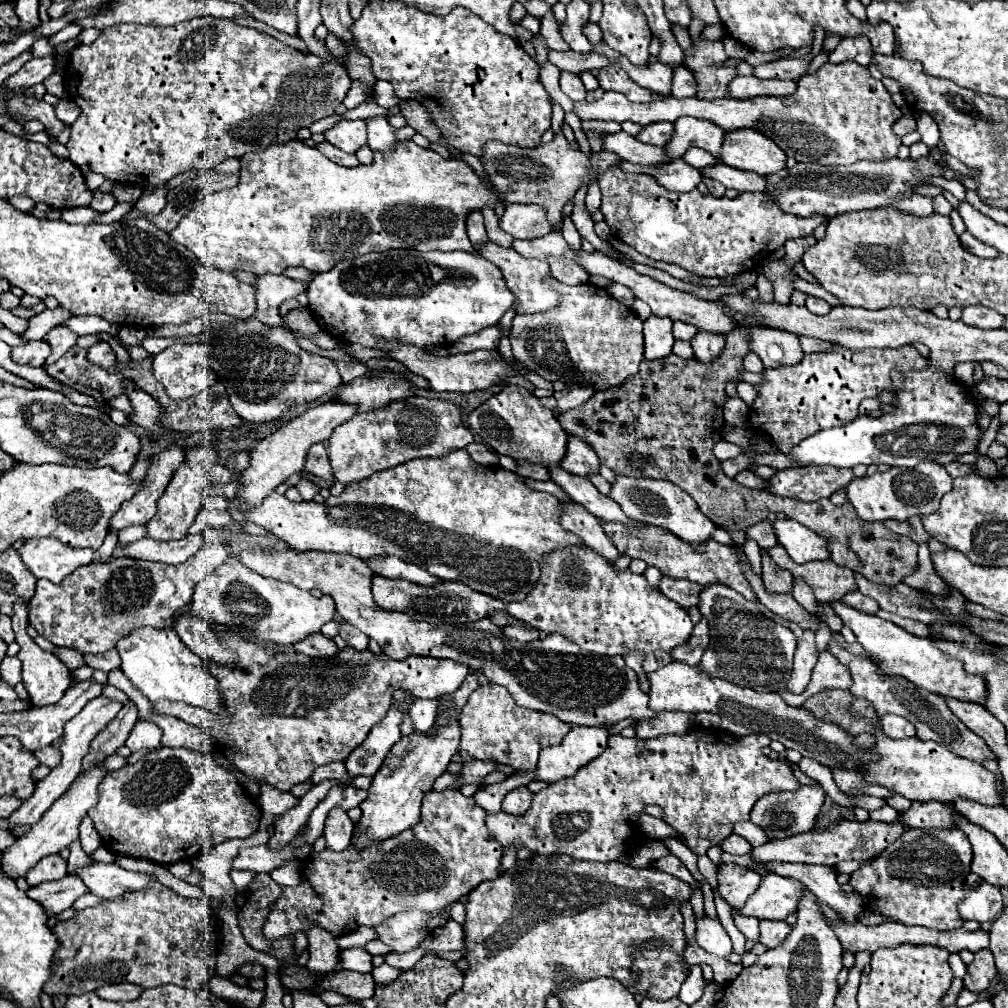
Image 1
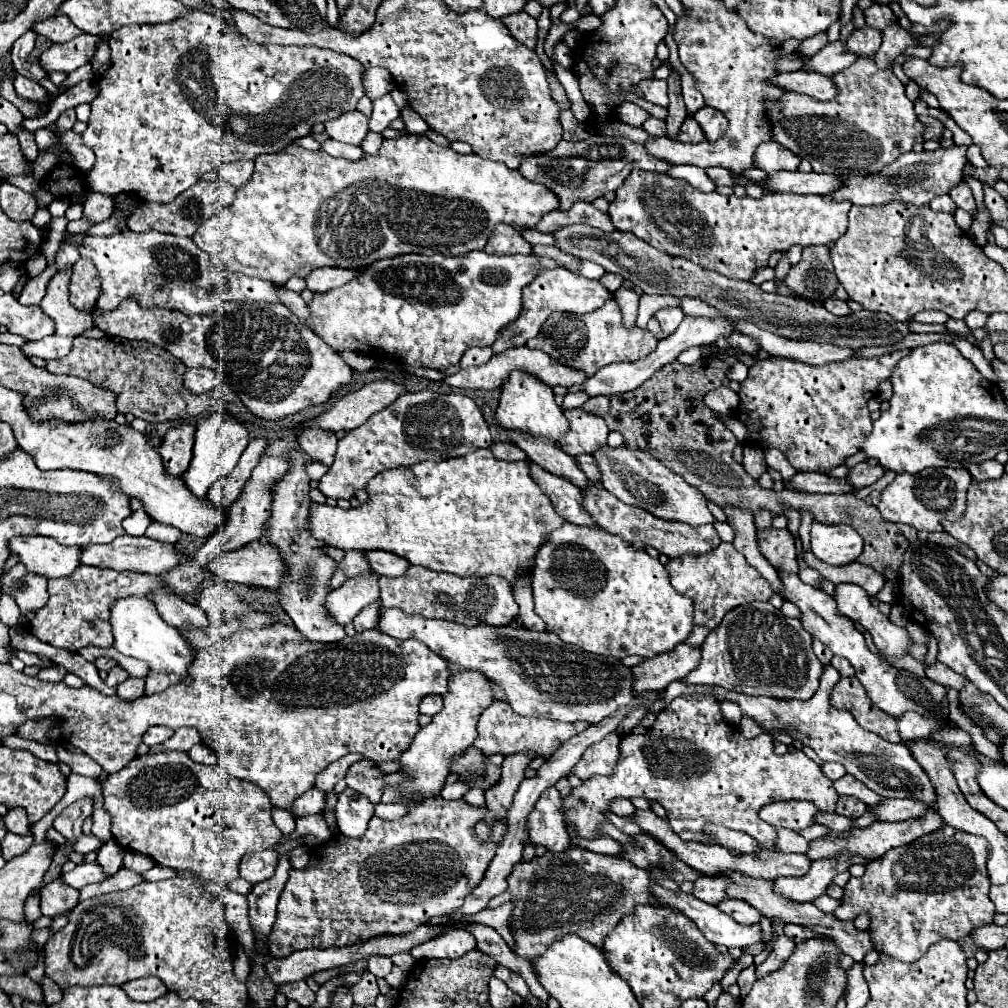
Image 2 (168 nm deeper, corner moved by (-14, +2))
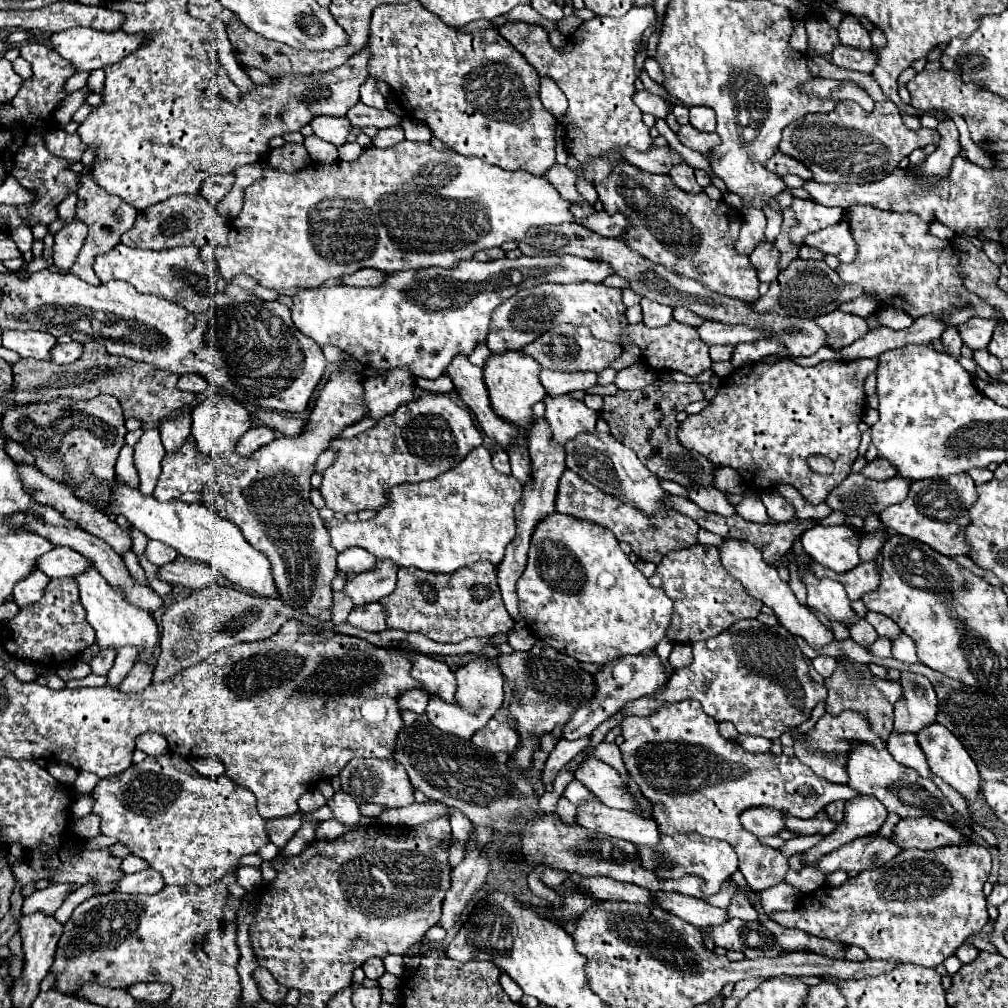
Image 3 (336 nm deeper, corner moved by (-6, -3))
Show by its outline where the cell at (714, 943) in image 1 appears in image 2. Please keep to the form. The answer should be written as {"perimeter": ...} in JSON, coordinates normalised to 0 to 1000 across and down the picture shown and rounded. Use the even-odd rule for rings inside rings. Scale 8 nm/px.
{"perimeter":[[[651,875],[645,877],[645,885],[651,887],[653,895],[659,897],[659,899],[665,899],[677,907],[681,907],[685,913],[690,915],[690,919],[696,923],[696,927],[708,935],[708,937],[716,937],[720,940],[740,940],[740,938],[746,938],[750,935],[754,935],[754,919],[736,919],[732,915],[728,915],[728,911],[724,911],[720,905],[714,905],[710,903],[710,899],[704,899],[685,887],[679,887],[679,885],[665,885],[665,883],[659,883],[657,879],[653,879]]]}

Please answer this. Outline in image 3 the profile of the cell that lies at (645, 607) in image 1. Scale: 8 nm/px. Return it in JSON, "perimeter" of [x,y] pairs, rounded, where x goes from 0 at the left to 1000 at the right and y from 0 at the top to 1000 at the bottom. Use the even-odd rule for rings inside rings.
{"perimeter":[[[550,509],[542,511],[542,515],[534,519],[532,529],[526,535],[524,561],[514,574],[514,606],[532,634],[565,650],[567,654],[597,660],[609,652],[635,650],[639,644],[651,642],[665,620],[667,596],[657,584],[647,582],[625,559],[607,527],[579,515]]]}

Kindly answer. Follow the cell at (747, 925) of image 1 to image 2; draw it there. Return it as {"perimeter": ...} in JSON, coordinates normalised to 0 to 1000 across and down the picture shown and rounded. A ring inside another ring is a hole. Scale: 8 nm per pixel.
{"perimeter":[[[722,891],[720,895],[714,895],[712,901],[718,903],[720,907],[724,907],[730,915],[734,915],[734,917],[738,917],[738,919],[754,917],[754,913],[758,911],[756,907],[752,907],[752,903],[748,903],[748,899],[744,899],[742,895],[730,893],[730,891]]]}

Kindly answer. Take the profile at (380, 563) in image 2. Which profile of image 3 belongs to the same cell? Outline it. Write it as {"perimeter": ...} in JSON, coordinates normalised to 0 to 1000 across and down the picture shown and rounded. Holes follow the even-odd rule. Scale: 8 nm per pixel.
{"perimeter":[[[347,543],[347,545],[339,547],[339,549],[335,549],[335,555],[333,555],[335,566],[341,566],[341,568],[367,566],[371,561],[373,561],[373,553],[367,551],[359,543]]]}

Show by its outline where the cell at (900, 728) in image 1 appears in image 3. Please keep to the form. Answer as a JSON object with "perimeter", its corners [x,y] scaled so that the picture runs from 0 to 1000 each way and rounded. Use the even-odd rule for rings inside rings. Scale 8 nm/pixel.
{"perimeter":[[[895,666],[895,697],[887,699],[887,723],[891,727],[911,727],[929,715],[931,693],[925,678],[911,668]]]}

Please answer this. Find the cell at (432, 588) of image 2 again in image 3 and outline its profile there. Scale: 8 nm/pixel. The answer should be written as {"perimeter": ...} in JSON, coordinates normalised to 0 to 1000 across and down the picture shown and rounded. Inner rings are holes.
{"perimeter":[[[472,559],[468,563],[458,563],[450,566],[450,570],[431,570],[415,566],[413,563],[397,563],[393,584],[377,598],[385,606],[387,624],[419,628],[435,638],[456,638],[464,632],[488,632],[492,628],[504,628],[510,622],[510,614],[506,614],[502,602],[498,602],[498,592],[492,578],[492,563],[488,559]]]}

